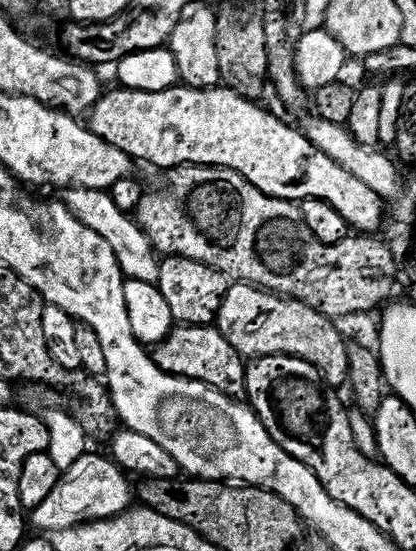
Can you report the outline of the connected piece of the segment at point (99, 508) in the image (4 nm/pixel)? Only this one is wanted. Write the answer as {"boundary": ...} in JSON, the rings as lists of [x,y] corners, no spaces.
{"boundary":[[[87,452],[68,470],[63,472],[60,484],[48,495],[44,503],[31,510],[30,521],[36,528],[53,535],[61,530],[74,529],[92,520],[106,520],[125,513],[134,501],[134,487],[129,476],[105,454]]]}

